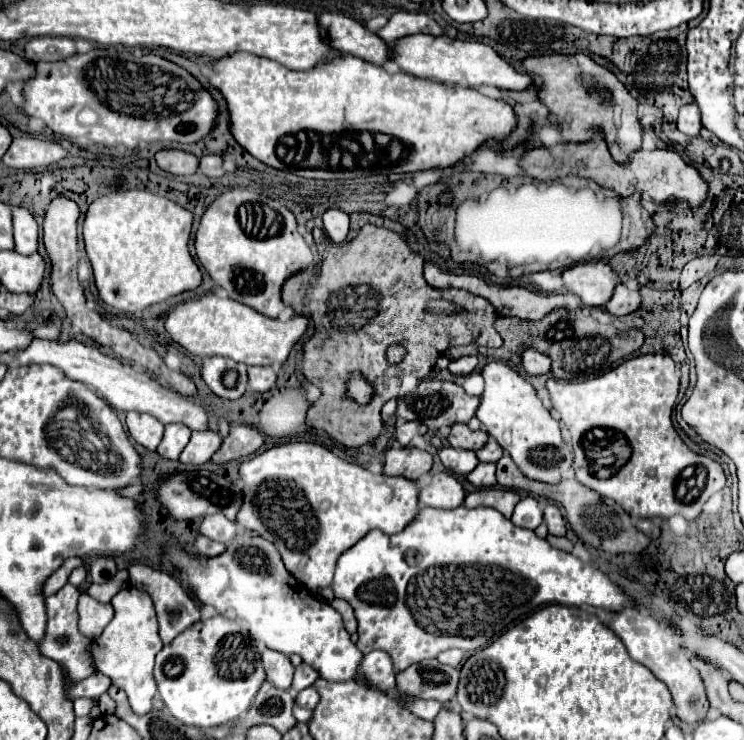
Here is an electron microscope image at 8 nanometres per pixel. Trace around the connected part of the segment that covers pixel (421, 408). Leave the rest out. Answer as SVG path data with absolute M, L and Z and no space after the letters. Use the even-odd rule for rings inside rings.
M423 380L413 394L409 394L407 398L399 398L397 400L397 412L395 414L399 418L403 418L403 420L423 422L425 426L435 430L435 428L441 428L441 426L453 426L457 422L467 424L475 416L477 406L479 406L479 398L467 396L465 390L459 384L455 384L455 382Z

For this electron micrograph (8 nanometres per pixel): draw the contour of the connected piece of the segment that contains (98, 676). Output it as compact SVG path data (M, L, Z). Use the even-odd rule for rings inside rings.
M101 672L91 674L89 678L77 682L75 686L71 686L67 682L67 694L69 694L71 700L73 698L97 698L103 692L107 692L109 688L111 688L111 678L105 676L105 674L101 674Z

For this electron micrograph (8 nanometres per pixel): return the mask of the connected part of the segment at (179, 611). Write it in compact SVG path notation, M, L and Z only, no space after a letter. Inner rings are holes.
M133 564L129 566L129 582L131 586L137 586L139 590L145 590L155 604L157 610L157 620L159 620L159 636L163 640L163 644L169 644L175 636L179 636L183 630L187 630L189 626L193 626L199 620L199 606L195 604L195 600L181 588L179 580L163 570L145 566L145 564Z

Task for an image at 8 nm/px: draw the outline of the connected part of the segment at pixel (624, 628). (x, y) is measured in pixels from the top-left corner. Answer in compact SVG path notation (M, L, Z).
M623 608L619 612L611 612L609 616L611 616L611 620L607 622L607 626L623 640L629 656L635 662L647 666L661 682L667 684L667 688L677 704L677 716L689 724L703 720L709 712L705 688L703 688L699 672L691 666L691 662L689 662L685 650L679 646L677 638L663 624L659 624L653 616L643 614L637 608Z

